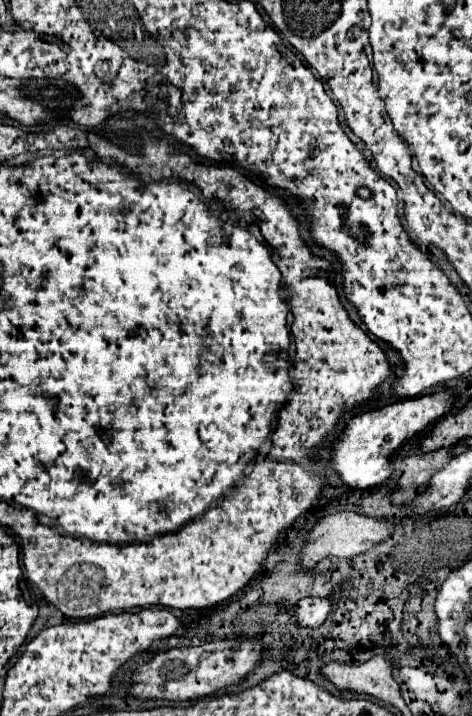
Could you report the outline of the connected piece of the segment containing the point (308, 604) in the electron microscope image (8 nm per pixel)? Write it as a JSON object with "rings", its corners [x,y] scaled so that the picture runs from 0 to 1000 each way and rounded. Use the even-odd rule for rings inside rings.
{"rings":[[[646,834],[629,845],[629,867],[642,876],[676,876],[710,845],[710,834]]]}

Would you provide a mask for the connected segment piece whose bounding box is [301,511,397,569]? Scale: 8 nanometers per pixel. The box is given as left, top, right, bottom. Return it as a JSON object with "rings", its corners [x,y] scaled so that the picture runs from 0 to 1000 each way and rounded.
{"rings":[[[739,714],[693,719],[655,744],[642,772],[638,772],[638,789],[642,789],[642,795],[663,795],[663,789],[672,784],[680,784],[684,778],[697,778],[697,775],[752,778],[752,775],[778,772],[782,767],[799,764],[820,750],[828,750],[837,744],[837,739],[841,739],[841,730],[833,725],[816,725],[816,722],[803,725],[803,722],[782,722],[782,719],[739,716]]]}

